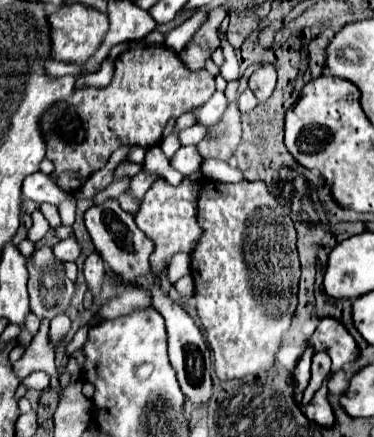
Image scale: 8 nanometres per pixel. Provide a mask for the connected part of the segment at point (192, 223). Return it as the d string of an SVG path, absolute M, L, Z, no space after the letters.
M196 170L190 176L184 176L184 180L178 186L172 186L166 178L156 178L152 186L148 188L140 210L136 212L136 226L154 242L154 252L150 256L150 272L152 276L160 276L166 266L170 266L172 258L182 252L182 254L192 254L192 248L200 242L202 228L198 222L198 196L202 188L202 170Z

